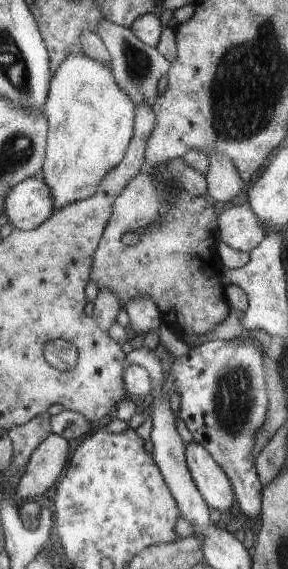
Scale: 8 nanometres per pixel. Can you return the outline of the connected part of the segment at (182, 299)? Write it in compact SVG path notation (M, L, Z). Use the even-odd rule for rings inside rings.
M139 171L115 197L110 220L103 229L97 251L93 255L91 282L95 284L97 291L109 289L111 293L115 293L119 310L123 310L131 299L151 299L153 307L157 307L161 323L169 327L187 347L196 345L188 342L193 338L206 341L207 334L213 327L222 323L229 309L224 301L223 287L217 281L222 264L215 249L216 219L217 215L207 196L193 197L182 188L179 191L175 191L173 187L169 189L169 185L155 179L150 172ZM126 233L139 233L139 248L126 245L122 241L122 236Z

